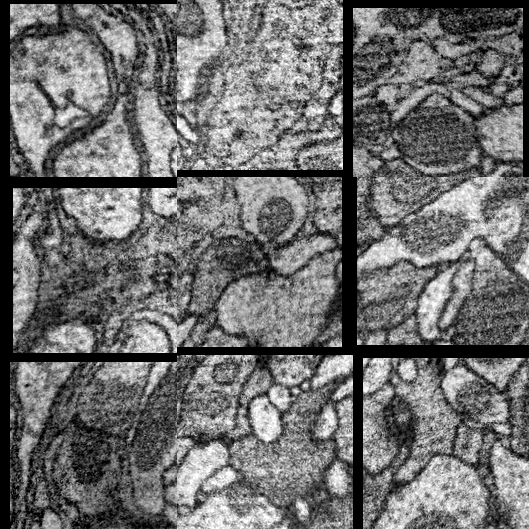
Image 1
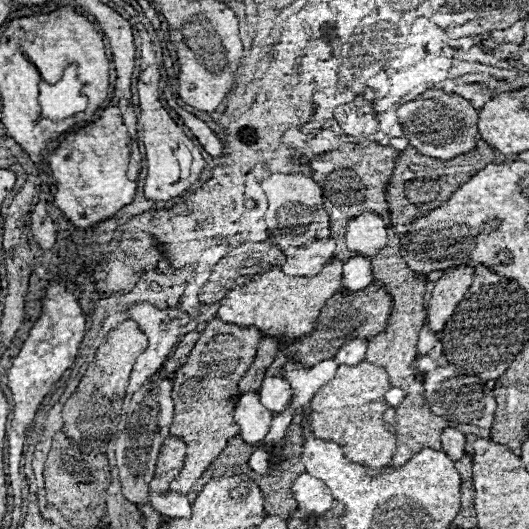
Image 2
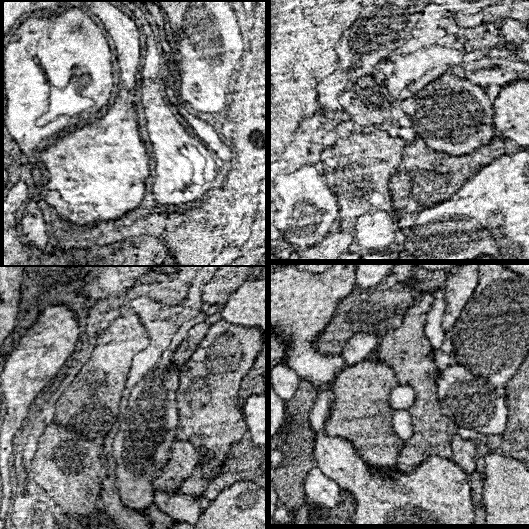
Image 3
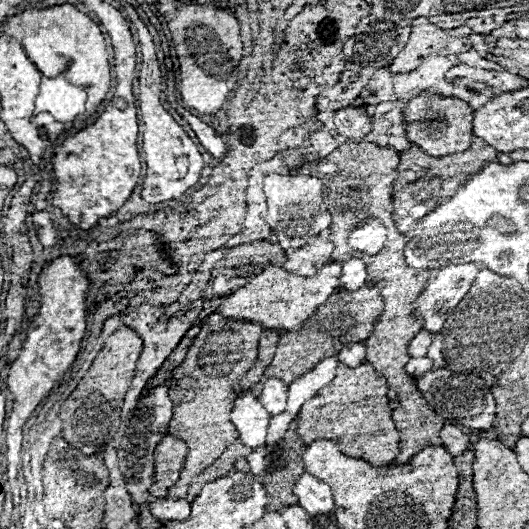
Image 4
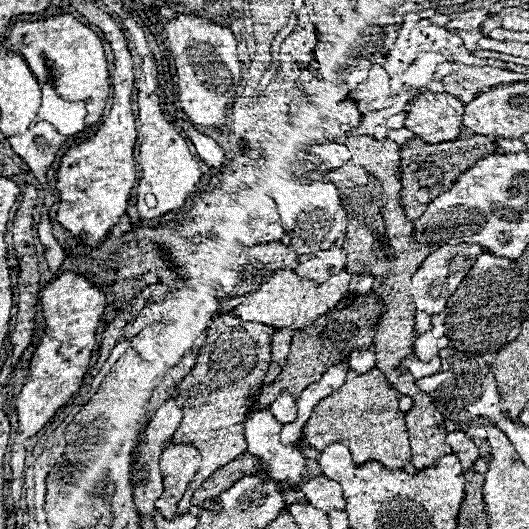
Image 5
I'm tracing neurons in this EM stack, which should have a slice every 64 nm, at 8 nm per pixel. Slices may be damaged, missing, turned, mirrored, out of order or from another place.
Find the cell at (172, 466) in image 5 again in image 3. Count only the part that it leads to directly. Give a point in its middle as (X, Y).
(184, 456)

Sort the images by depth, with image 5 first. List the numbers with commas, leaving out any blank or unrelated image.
5, 4, 2, 3, 1

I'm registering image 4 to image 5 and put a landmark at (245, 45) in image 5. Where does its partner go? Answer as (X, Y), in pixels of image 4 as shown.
(250, 31)

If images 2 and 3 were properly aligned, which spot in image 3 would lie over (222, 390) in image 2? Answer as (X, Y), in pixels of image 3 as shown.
(227, 390)

